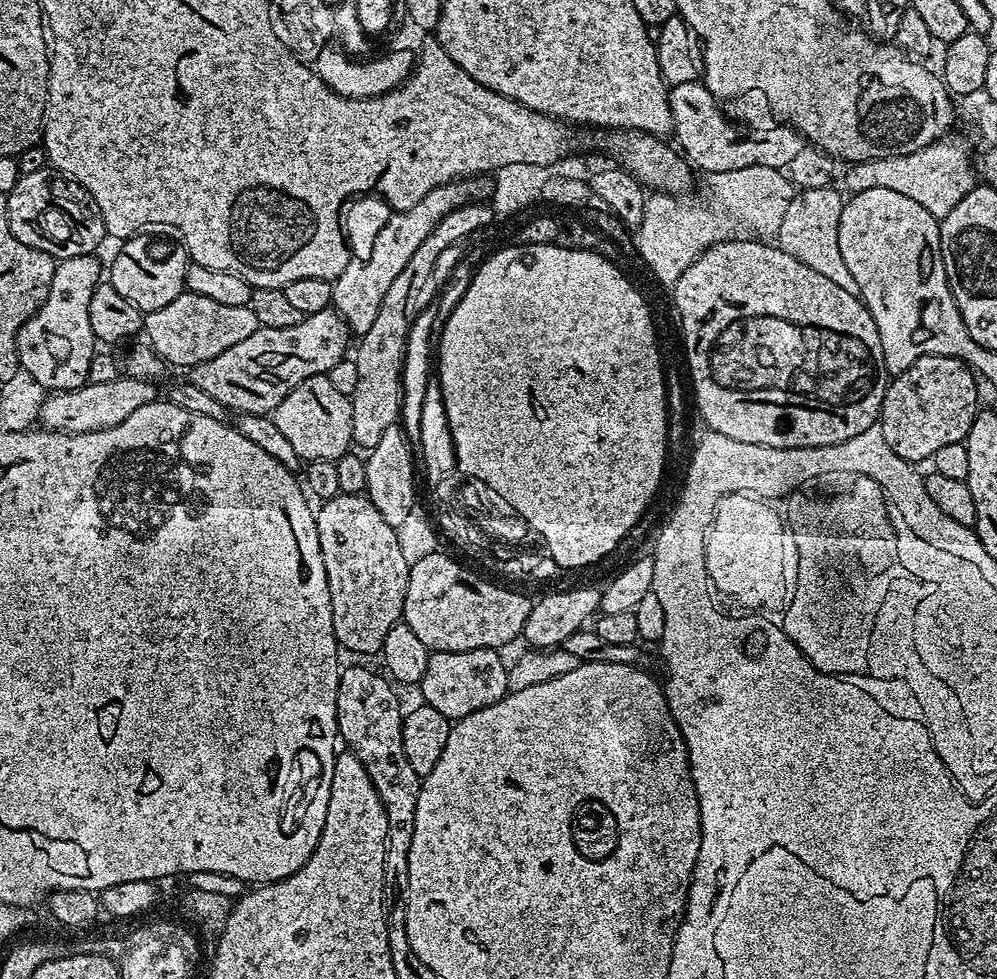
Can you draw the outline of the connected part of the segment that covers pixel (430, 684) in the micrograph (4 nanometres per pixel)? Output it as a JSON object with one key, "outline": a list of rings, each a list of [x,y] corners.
{"outline":[[[495,648],[432,652],[426,662],[426,674],[422,674],[418,685],[418,691],[424,695],[423,703],[438,710],[449,722],[455,722],[498,702],[509,693],[508,664],[500,655]]]}

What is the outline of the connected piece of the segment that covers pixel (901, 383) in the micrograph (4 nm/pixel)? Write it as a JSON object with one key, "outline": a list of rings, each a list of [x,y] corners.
{"outline":[[[957,356],[918,358],[918,362],[914,362],[914,366],[910,366],[902,374],[889,379],[878,421],[882,438],[886,438],[890,450],[894,450],[894,454],[898,454],[898,458],[906,458],[913,462],[931,461],[934,450],[938,450],[941,446],[950,446],[950,442],[967,441],[970,426],[981,407],[980,392],[976,389],[976,384],[978,385],[976,373]]]}

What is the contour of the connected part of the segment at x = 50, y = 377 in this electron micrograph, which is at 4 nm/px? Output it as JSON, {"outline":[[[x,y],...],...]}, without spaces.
{"outline":[[[95,255],[75,256],[59,261],[54,270],[54,282],[50,282],[50,294],[46,294],[46,302],[28,321],[20,327],[16,335],[16,345],[20,355],[20,367],[34,376],[46,390],[57,392],[72,391],[88,383],[90,358],[98,351],[98,341],[94,330],[90,330],[90,298],[94,298],[94,290],[102,282],[102,268]]]}

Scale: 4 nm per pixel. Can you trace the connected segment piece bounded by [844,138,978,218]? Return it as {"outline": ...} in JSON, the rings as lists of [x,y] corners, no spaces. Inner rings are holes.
{"outline":[[[952,138],[935,140],[930,146],[922,150],[914,150],[914,154],[902,154],[894,158],[878,158],[870,162],[851,165],[847,169],[849,172],[844,176],[844,184],[849,188],[849,193],[855,194],[862,190],[898,190],[898,194],[911,198],[913,202],[918,202],[922,210],[930,210],[930,214],[937,218],[942,218],[970,194],[970,190],[976,187],[978,176],[972,173],[972,160],[968,157],[968,152],[960,144],[955,144]]]}

